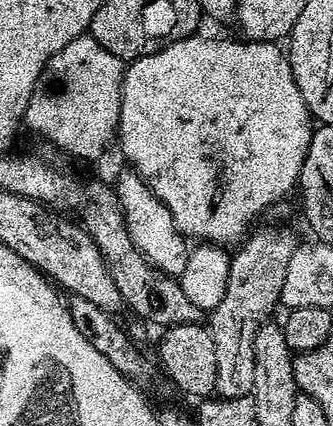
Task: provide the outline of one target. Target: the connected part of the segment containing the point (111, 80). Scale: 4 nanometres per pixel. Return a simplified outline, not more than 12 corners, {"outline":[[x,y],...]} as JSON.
{"outline":[[90,33],[48,60],[26,129],[79,158],[119,129],[124,59]]}

